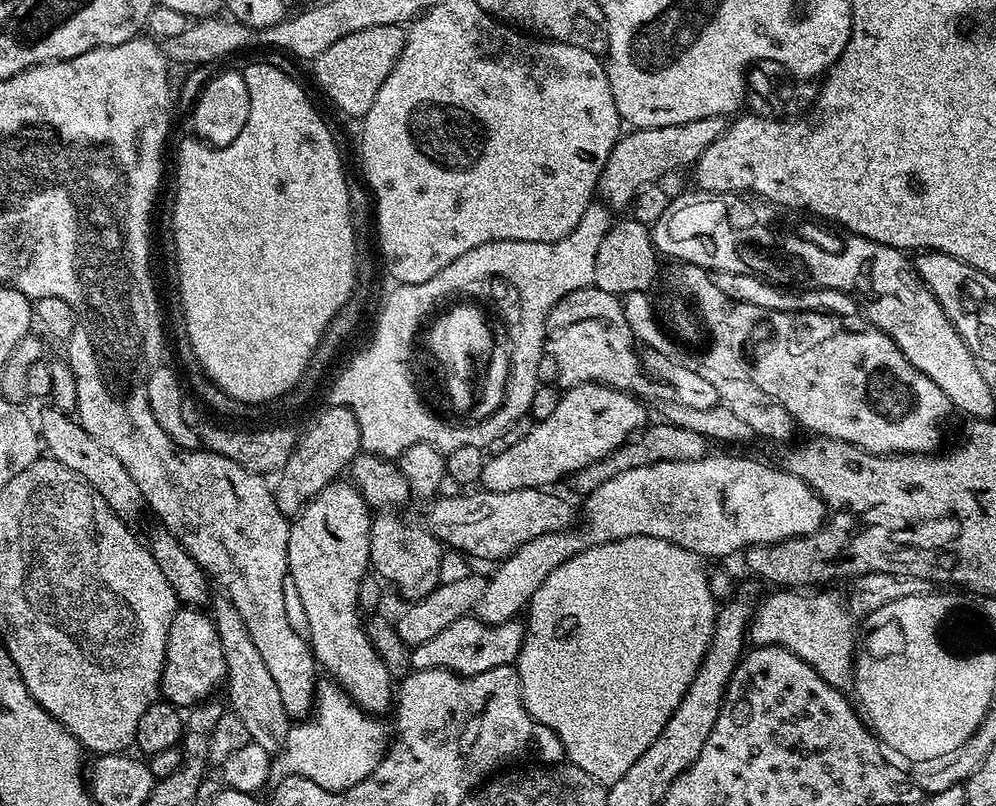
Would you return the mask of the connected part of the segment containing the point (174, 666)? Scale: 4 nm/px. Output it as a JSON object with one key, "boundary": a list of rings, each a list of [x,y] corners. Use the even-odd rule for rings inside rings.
{"boundary":[[[196,606],[177,607],[168,631],[159,695],[181,710],[203,704],[219,684],[221,687],[225,683],[225,670],[222,646],[211,615]]]}

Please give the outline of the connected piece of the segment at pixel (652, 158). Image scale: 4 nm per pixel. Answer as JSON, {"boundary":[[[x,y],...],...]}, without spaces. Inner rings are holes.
{"boundary":[[[711,116],[694,122],[682,122],[678,126],[658,126],[638,128],[621,135],[610,150],[606,164],[600,174],[598,196],[609,209],[624,208],[647,184],[655,182],[659,176],[672,172],[675,168],[695,165],[695,162],[724,133],[726,124],[721,117]]]}

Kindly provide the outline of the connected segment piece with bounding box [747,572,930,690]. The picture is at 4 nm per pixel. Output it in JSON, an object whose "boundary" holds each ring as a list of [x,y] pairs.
{"boundary":[[[869,572],[851,581],[848,596],[832,590],[776,590],[773,596],[755,605],[752,622],[748,626],[747,639],[753,645],[776,644],[802,658],[830,686],[844,690],[854,680],[853,637],[861,627],[861,621],[869,612],[883,604],[916,592],[927,593],[927,580],[914,580],[906,576]]]}

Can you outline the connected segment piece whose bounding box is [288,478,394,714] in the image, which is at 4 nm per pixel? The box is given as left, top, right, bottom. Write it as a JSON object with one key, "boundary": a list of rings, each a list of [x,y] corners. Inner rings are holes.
{"boundary":[[[337,478],[332,483],[325,486],[317,496],[313,497],[294,519],[291,521],[288,529],[288,574],[298,590],[298,598],[302,598],[302,610],[304,611],[303,623],[308,624],[306,639],[311,647],[312,655],[316,657],[316,663],[321,669],[329,672],[331,679],[340,685],[341,691],[347,693],[356,703],[356,707],[369,714],[380,714],[393,707],[394,704],[394,677],[386,670],[382,658],[374,650],[374,646],[367,640],[365,632],[365,621],[362,619],[362,613],[358,607],[358,586],[370,572],[370,530],[372,529],[373,517],[370,515],[370,509],[367,502],[362,498],[362,494],[356,489],[355,484],[344,478]]]}

